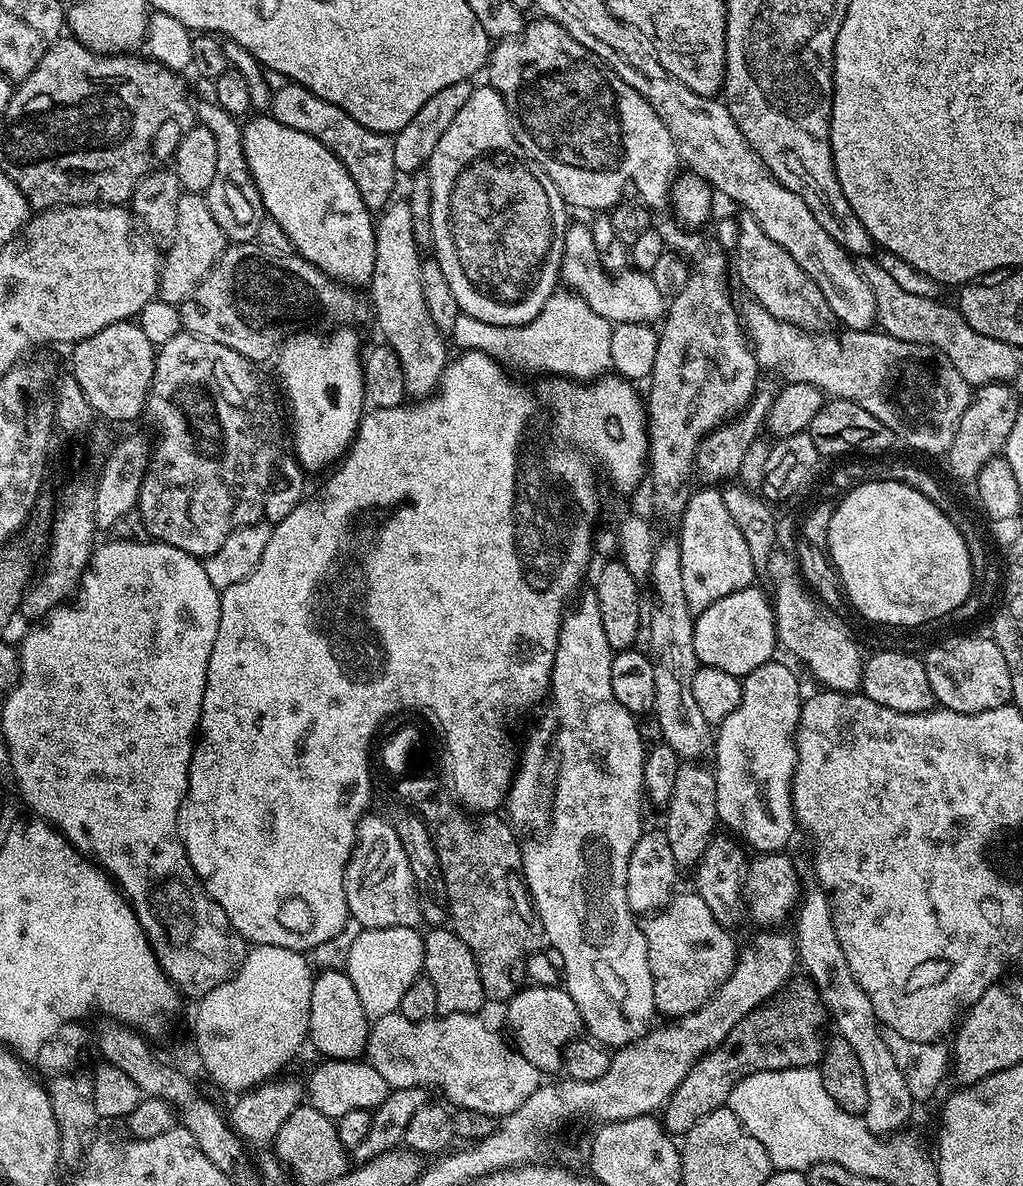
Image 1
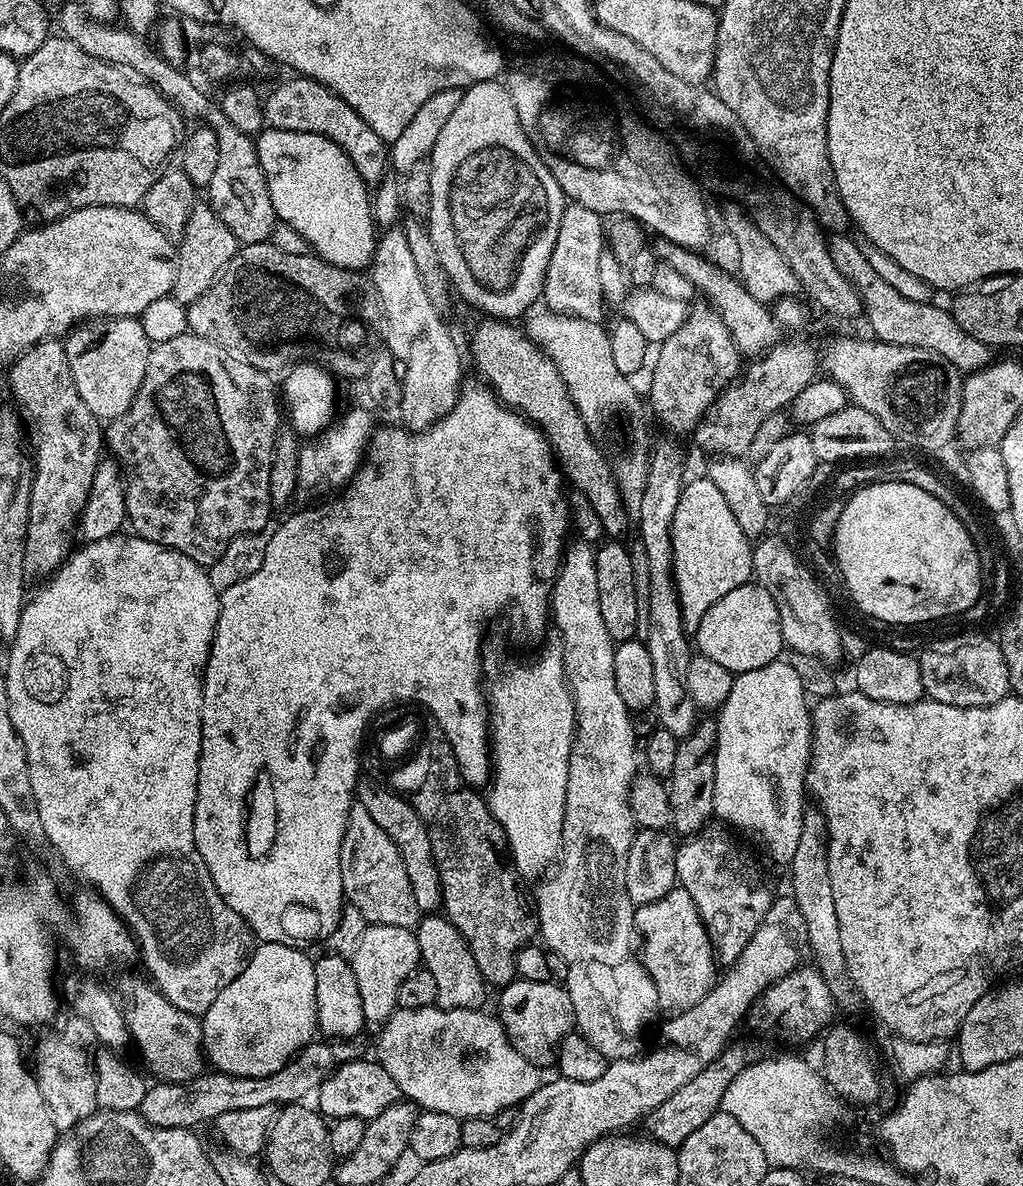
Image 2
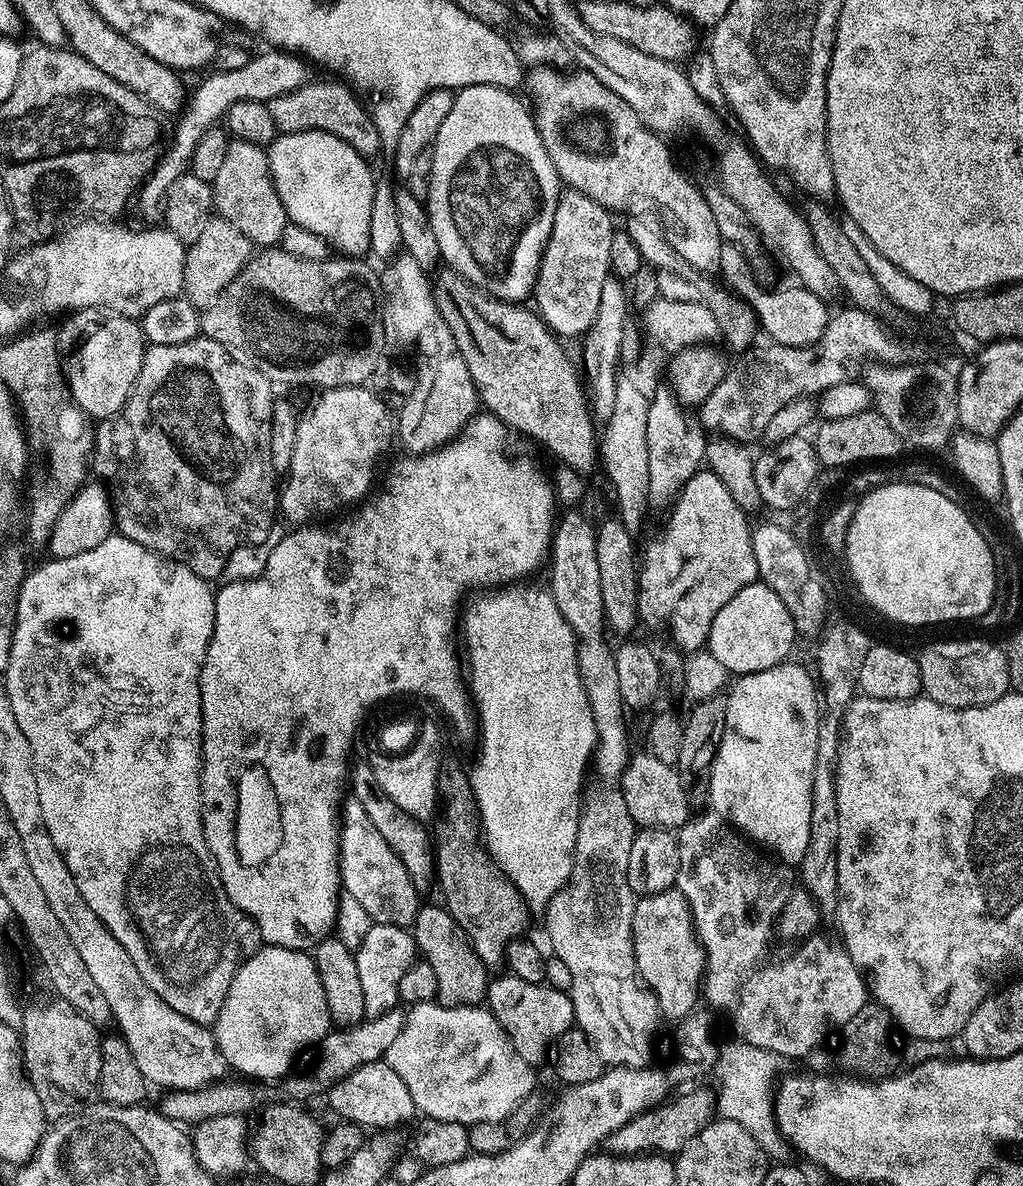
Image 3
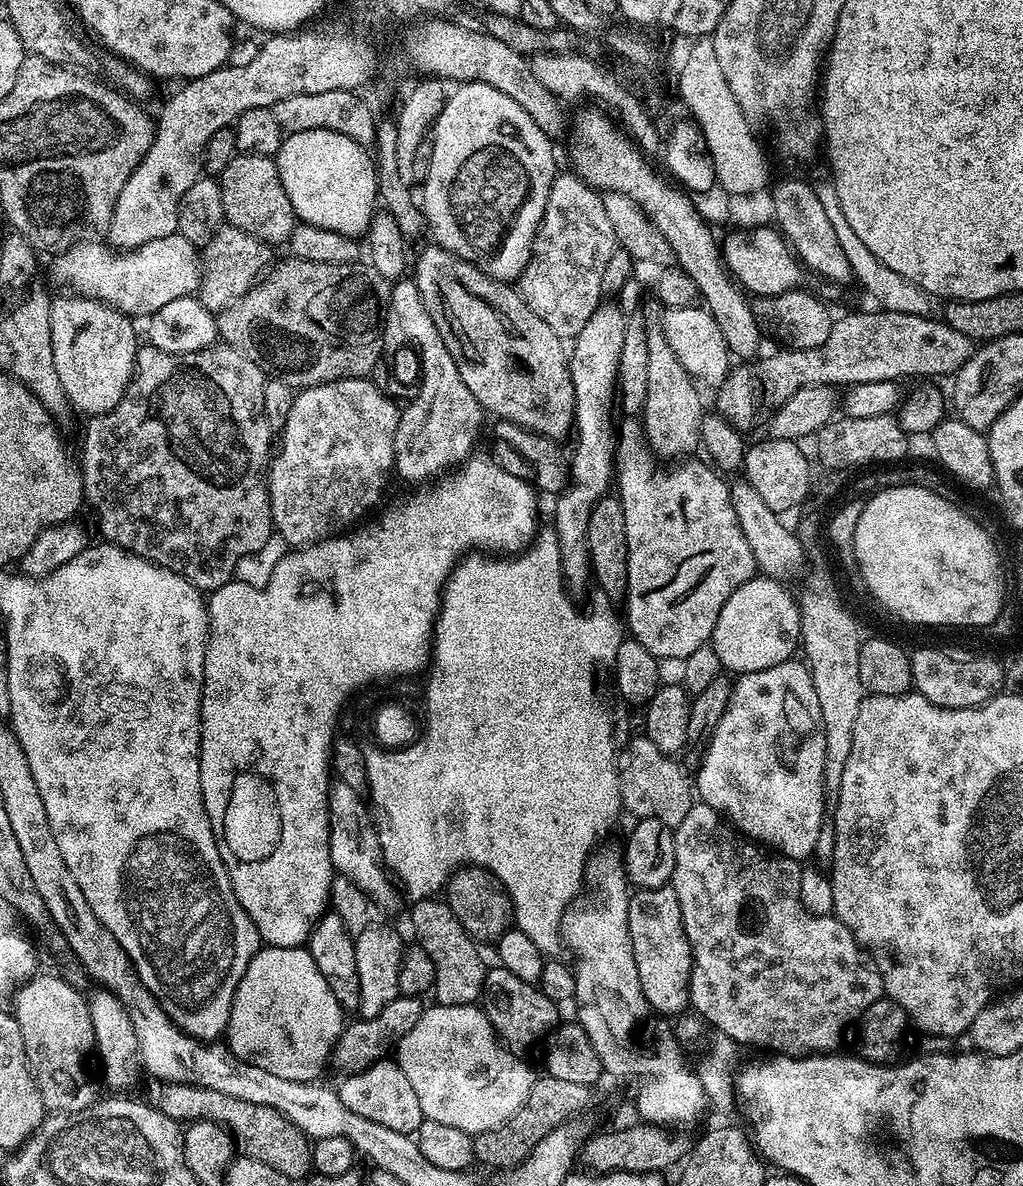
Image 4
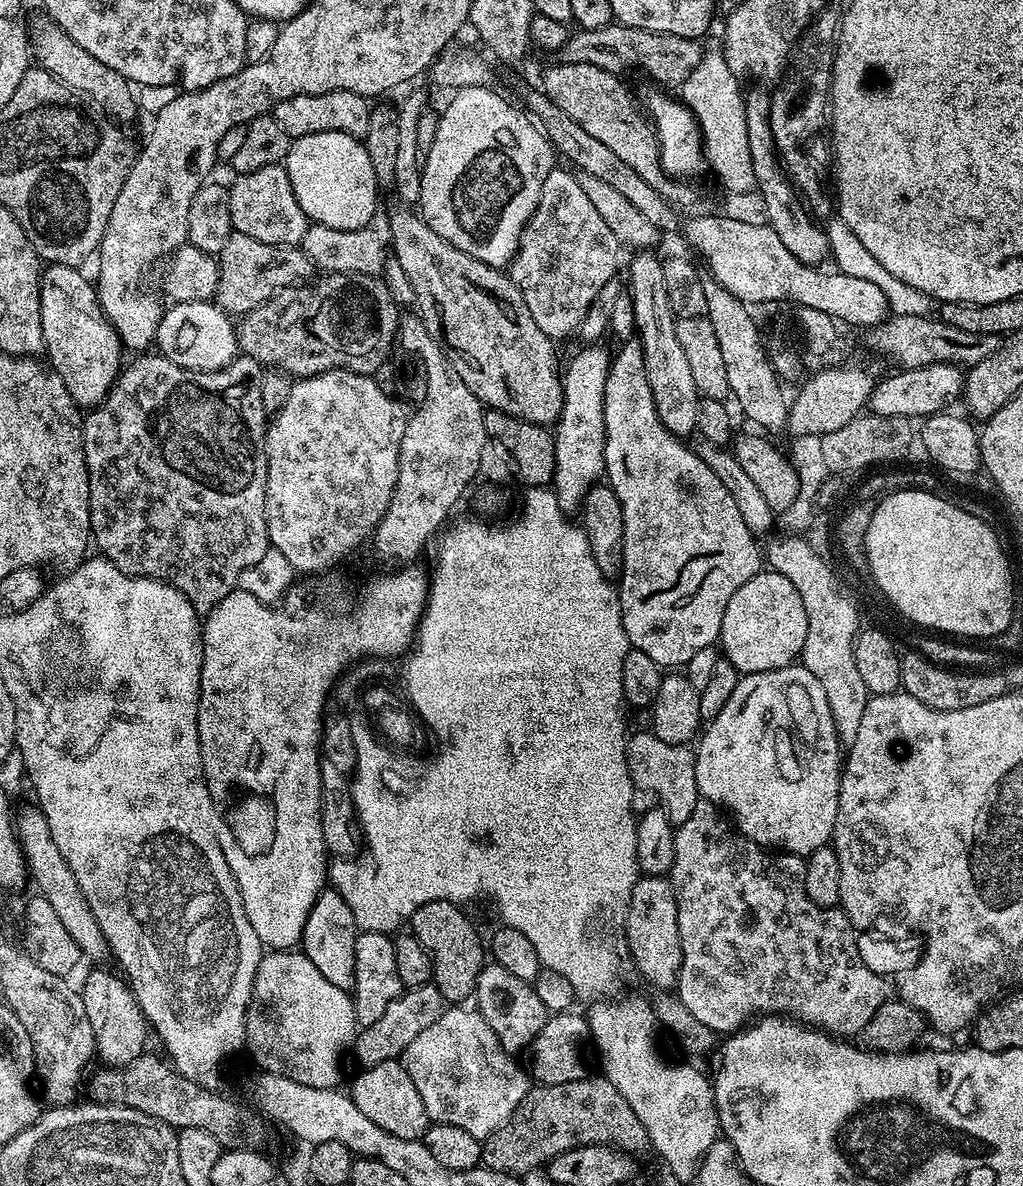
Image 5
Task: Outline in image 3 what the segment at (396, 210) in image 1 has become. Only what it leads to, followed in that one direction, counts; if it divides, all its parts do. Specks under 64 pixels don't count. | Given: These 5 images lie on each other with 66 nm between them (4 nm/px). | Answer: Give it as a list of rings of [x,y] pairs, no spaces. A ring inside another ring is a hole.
[[[405,251],[393,256],[383,265],[380,284],[384,287],[386,328],[391,339],[393,336],[398,343],[416,351],[416,381],[412,384],[412,393],[405,395],[404,405],[398,410],[394,432],[398,437],[398,444],[400,440],[401,446],[408,451],[405,453],[423,456],[425,452],[434,452],[437,448],[444,447],[464,431],[464,427],[478,410],[476,386],[459,354],[458,346],[455,345],[454,336],[435,304],[429,273],[418,266],[418,258]]]

